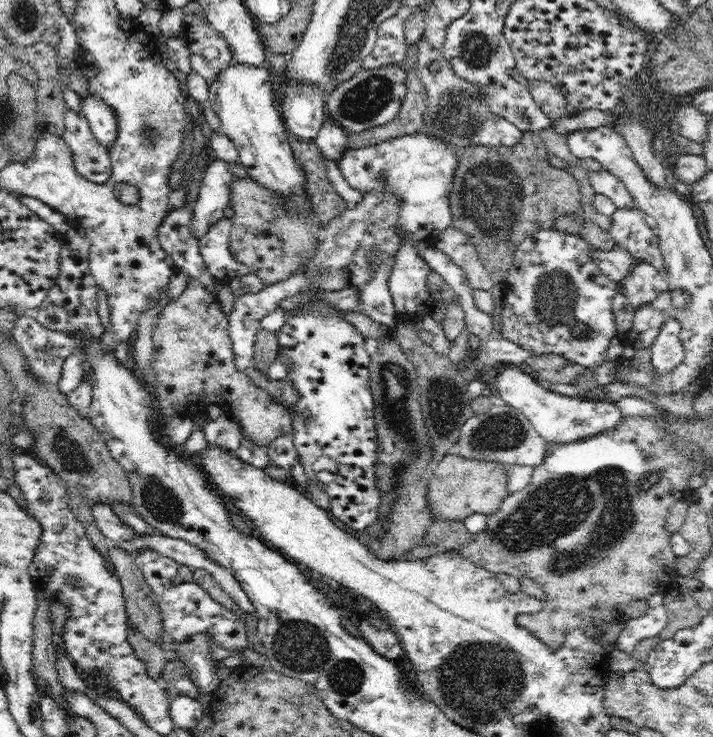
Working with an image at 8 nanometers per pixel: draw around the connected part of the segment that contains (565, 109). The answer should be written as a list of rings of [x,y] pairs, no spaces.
[[[529,80],[528,84],[536,104],[552,122],[566,116],[572,118],[580,111],[554,84],[542,80]]]

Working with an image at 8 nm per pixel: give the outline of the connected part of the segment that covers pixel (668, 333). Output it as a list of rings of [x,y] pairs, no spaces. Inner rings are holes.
[[[668,318],[651,346],[653,376],[670,374],[676,366],[682,364],[685,357],[684,345],[680,339],[681,325],[674,318]]]

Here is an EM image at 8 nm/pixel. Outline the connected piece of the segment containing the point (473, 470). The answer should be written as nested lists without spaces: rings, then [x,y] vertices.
[[[448,454],[438,458],[434,477],[427,484],[427,501],[434,519],[464,521],[474,513],[485,515],[496,512],[508,496],[506,468],[499,462],[462,458],[459,454]]]

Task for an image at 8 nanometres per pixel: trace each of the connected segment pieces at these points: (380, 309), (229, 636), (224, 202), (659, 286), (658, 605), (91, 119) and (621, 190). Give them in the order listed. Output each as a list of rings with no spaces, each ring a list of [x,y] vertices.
[[[393,254],[390,258],[386,258],[375,270],[376,274],[360,288],[359,292],[359,312],[388,328],[393,328],[397,323],[396,311],[388,286],[388,278],[392,275],[396,256],[397,254]]]
[[[148,549],[136,552],[134,557],[135,563],[148,581],[153,596],[161,610],[163,633],[159,638],[160,647],[172,647],[176,642],[184,643],[189,638],[206,633],[210,634],[219,646],[230,650],[230,652],[251,648],[252,644],[246,637],[245,615],[240,616],[216,602],[199,583],[188,581],[183,581],[179,584],[172,583],[172,578],[178,574],[180,566],[178,562]]]
[[[217,157],[204,169],[200,183],[200,193],[192,203],[194,216],[190,224],[190,233],[196,239],[202,239],[221,219],[225,219],[224,210],[229,208],[231,184],[234,174],[228,161]]]
[[[635,261],[630,274],[626,275],[620,282],[621,293],[628,299],[628,302],[636,309],[638,306],[646,306],[658,298],[660,292],[670,292],[669,283],[664,274],[658,273],[658,270],[652,264]]]
[[[662,591],[656,593],[649,601],[649,609],[644,616],[629,619],[617,638],[616,648],[622,652],[632,653],[634,646],[644,638],[661,633],[667,623],[667,610],[662,601]]]
[[[88,94],[86,98],[81,98],[81,112],[88,119],[89,127],[92,134],[96,137],[96,140],[104,147],[111,148],[111,144],[114,138],[117,136],[117,118],[113,108],[104,102],[102,98],[96,98]]]
[[[606,169],[601,171],[587,171],[587,177],[592,189],[598,193],[610,198],[610,201],[617,208],[635,208],[634,199],[630,192],[624,187],[623,181],[621,181],[616,175],[610,173]]]

